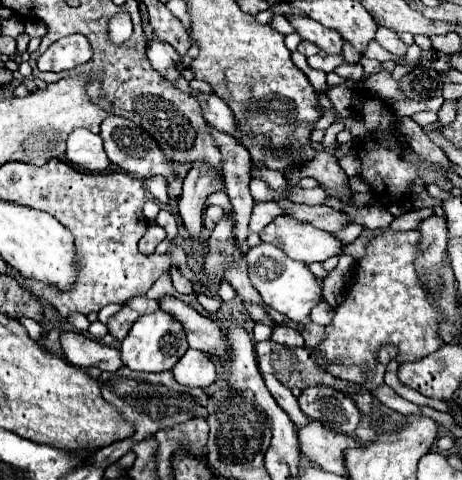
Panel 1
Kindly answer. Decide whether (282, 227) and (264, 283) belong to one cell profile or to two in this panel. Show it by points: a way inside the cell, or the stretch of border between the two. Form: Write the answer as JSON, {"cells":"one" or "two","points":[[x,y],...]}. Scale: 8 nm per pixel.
{"cells":"two","points":[[262,243],[273,244],[274,246],[280,248],[280,250],[283,250],[290,258],[309,264]]}

